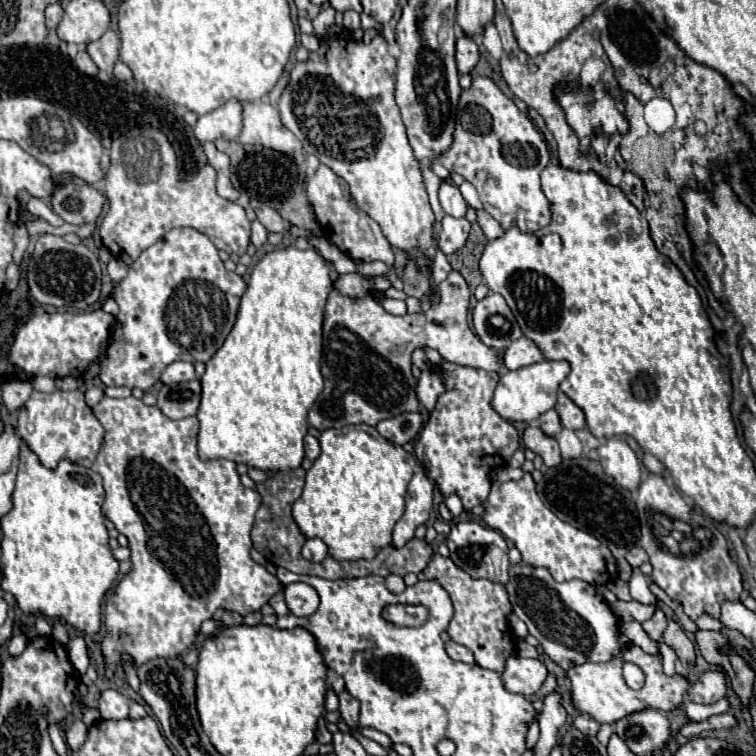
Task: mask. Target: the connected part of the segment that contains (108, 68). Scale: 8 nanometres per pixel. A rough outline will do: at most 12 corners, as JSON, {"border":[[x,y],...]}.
{"border":[[114,30],[86,46],[94,64],[112,74],[120,38]]}

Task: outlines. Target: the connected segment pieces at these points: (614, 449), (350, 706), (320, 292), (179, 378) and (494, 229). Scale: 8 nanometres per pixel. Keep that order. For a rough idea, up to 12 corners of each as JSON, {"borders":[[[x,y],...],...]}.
{"borders":[[[620,438],[598,448],[598,462],[626,490],[640,486],[640,462]],[[346,690],[338,694],[340,714],[346,726],[360,730],[360,702]],[[276,248],[200,378],[198,456],[302,464],[330,268]],[[172,362],[164,384],[178,384],[196,378],[192,362]],[[478,210],[478,224],[488,240],[504,228],[486,210]]]}

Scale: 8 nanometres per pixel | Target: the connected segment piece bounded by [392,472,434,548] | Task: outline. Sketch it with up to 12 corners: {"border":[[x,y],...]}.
{"border":[[416,472],[392,544],[404,546],[430,518],[434,482]]}

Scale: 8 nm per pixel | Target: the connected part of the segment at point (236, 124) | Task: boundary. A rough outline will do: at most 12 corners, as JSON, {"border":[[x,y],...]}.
{"border":[[232,98],[198,118],[200,142],[236,140],[242,130],[242,108]]}

